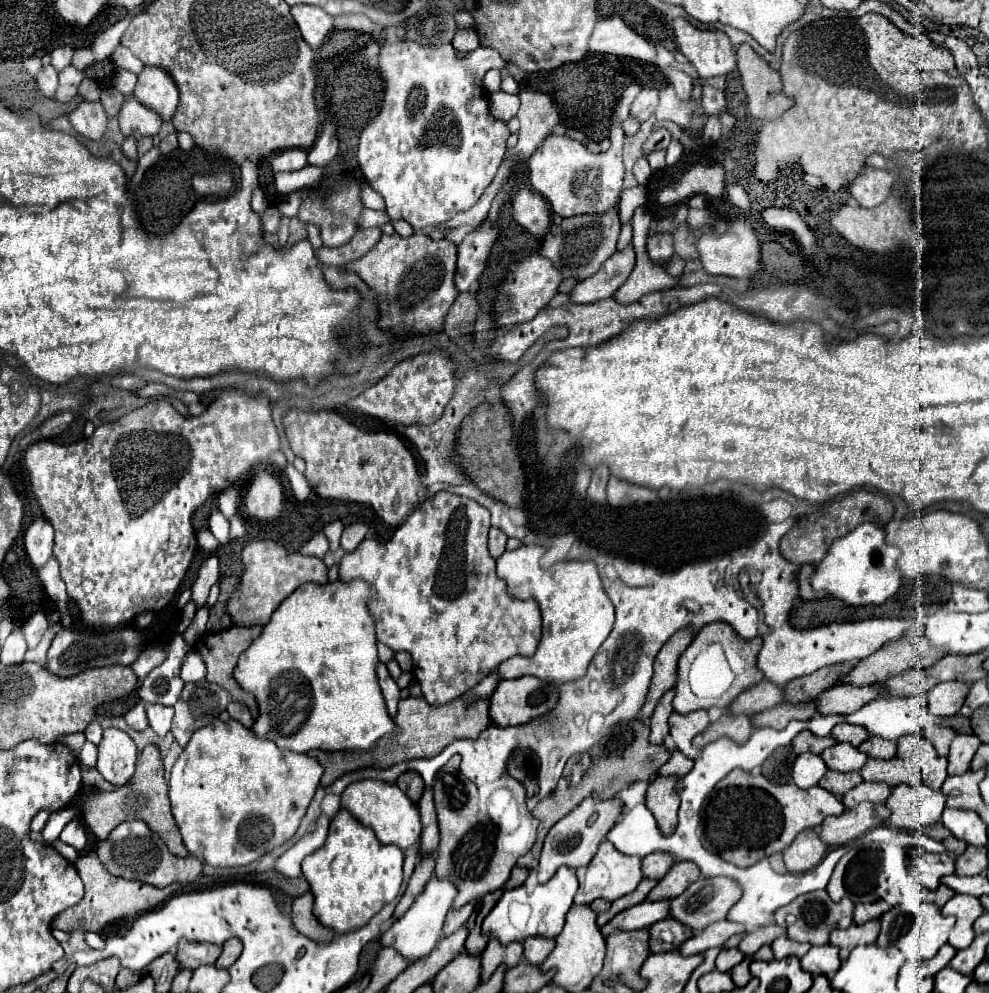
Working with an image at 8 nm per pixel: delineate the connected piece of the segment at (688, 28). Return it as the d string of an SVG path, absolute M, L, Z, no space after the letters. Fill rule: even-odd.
M684 18L674 20L678 48L694 64L700 78L728 74L736 66L736 52L728 36L720 30L700 30Z

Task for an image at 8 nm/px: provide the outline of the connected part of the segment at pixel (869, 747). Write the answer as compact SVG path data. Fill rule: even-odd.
M872 736L868 738L864 744L860 744L860 750L866 752L870 758L882 758L882 760L890 760L896 756L896 742Z

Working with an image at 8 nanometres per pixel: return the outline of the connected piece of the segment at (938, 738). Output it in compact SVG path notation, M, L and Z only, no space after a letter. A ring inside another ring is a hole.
M934 724L934 726L930 726L930 728L924 730L924 736L934 744L936 752L940 756L948 756L948 748L950 748L950 742L956 736L956 732L952 728L948 728L948 726Z

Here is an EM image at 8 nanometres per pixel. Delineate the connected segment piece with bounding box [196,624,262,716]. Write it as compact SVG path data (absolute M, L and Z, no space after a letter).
M252 624L252 626L230 626L228 630L222 630L222 632L216 632L216 634L206 634L204 638L200 638L200 642L196 644L196 652L202 656L206 668L208 668L208 674L206 674L206 680L208 682L214 682L218 686L222 686L230 696L232 700L236 702L242 702L250 708L250 712L256 716L256 698L254 694L250 692L244 692L238 682L234 680L232 676L232 670L236 666L236 660L238 656L252 644L252 640L262 632L262 626L260 624Z

